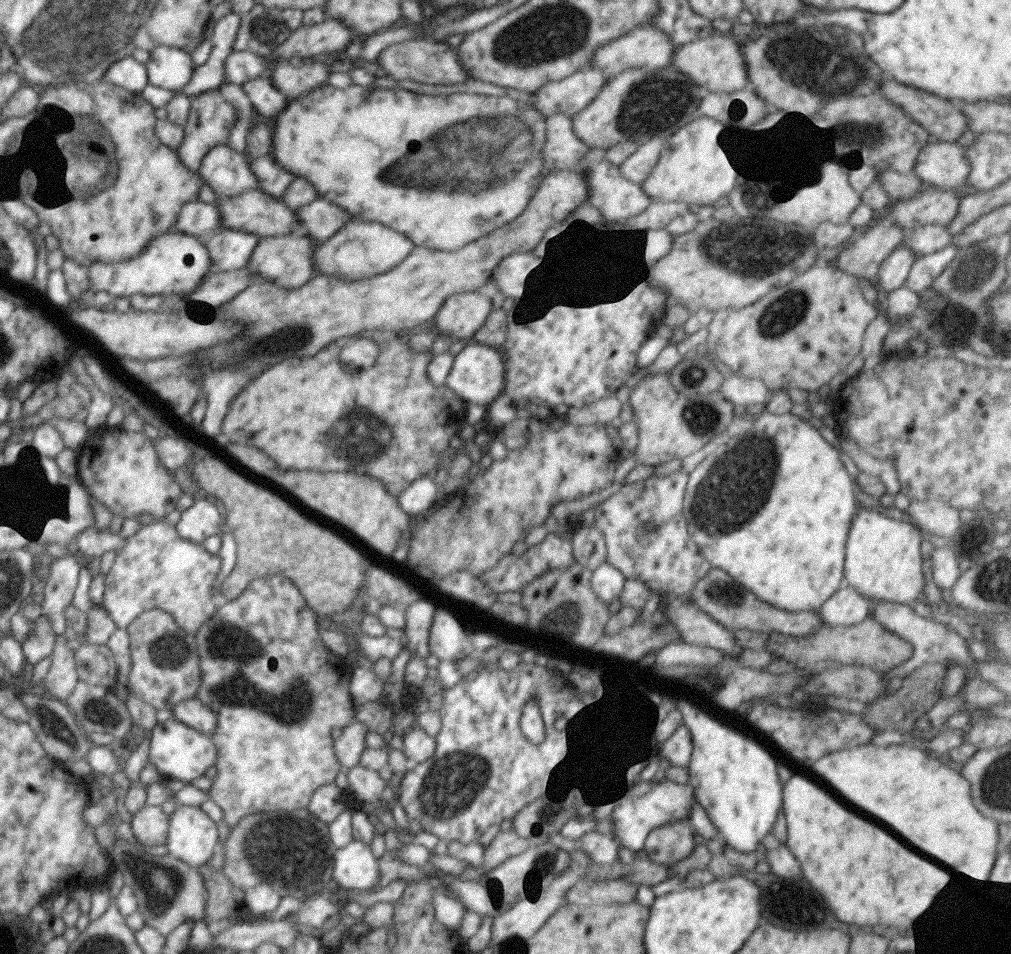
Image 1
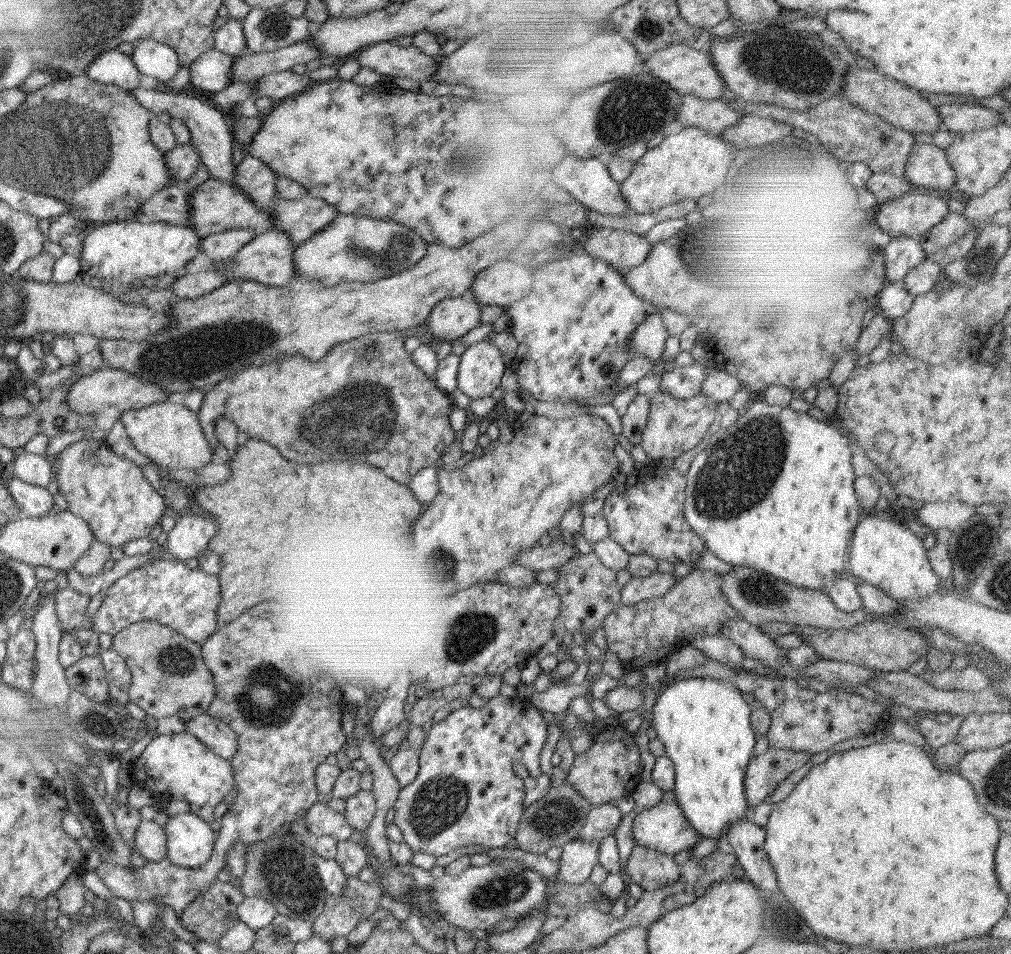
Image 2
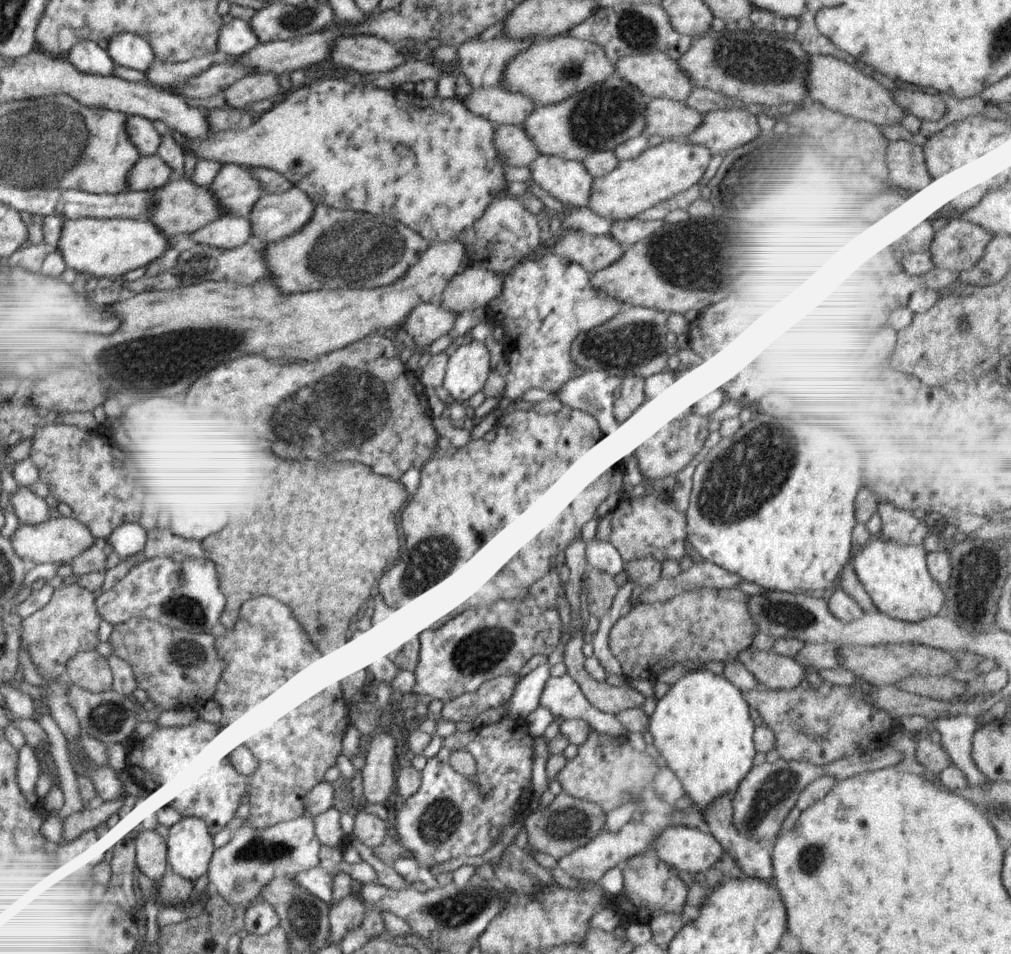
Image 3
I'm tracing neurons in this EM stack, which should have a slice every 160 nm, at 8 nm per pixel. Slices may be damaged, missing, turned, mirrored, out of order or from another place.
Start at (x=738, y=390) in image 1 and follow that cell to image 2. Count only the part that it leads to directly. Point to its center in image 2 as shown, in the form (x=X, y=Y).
(x=720, y=385)

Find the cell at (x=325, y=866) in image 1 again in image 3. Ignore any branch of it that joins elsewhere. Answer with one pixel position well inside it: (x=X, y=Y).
(x=304, y=917)

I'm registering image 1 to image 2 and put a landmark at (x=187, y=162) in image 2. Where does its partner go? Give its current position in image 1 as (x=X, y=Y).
(x=181, y=173)

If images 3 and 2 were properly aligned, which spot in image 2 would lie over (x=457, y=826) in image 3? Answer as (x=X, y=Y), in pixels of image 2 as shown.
(x=451, y=818)

